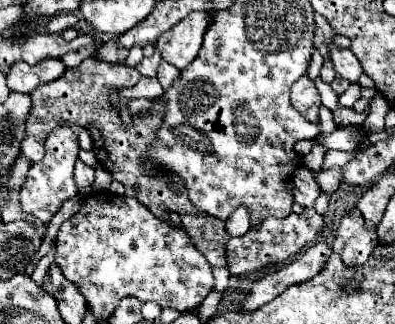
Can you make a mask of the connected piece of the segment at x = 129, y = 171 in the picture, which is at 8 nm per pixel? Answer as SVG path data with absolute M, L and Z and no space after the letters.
M93 57L85 59L79 67L69 69L63 77L41 85L31 93L33 107L27 113L25 119L25 139L21 141L21 153L29 157L33 163L43 159L43 143L49 137L51 131L55 131L59 125L79 125L89 129L95 145L95 155L99 163L119 181L125 185L125 193L129 197L135 197L143 205L147 205L153 213L169 213L177 211L183 217L183 227L195 237L195 243L199 249L203 249L203 255L213 267L215 275L215 291L225 291L229 285L229 269L227 269L227 241L231 235L225 229L225 221L211 217L203 213L201 209L193 207L193 203L187 197L187 187L183 179L177 173L171 171L159 171L155 167L155 173L149 169L141 171L141 159L151 149L151 143L155 141L157 129L163 123L164 111L167 109L167 101L158 97L153 101L151 111L133 115L129 123L123 123L121 115L111 105L111 91L121 87L133 87L141 79L139 71L135 67L127 65L107 65L105 61L95 61Z

